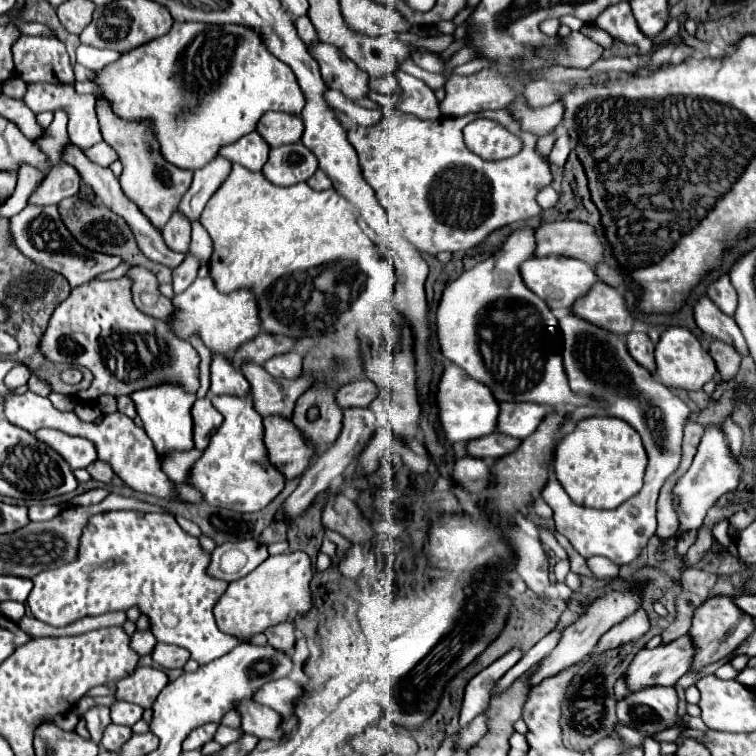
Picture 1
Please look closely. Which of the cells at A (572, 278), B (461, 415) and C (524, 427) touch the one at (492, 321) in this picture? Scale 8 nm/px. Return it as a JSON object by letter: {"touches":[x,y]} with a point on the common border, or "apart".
{"A":{"touches":[530,288]},"B":{"touches":[474,378]},"C":{"touches":[542,404]}}

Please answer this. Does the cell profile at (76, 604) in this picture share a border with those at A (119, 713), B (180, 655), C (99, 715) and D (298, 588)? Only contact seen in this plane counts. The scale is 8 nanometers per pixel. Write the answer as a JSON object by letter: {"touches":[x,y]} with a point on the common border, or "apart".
{"A":"apart","B":{"touches":[178,645]},"C":"apart","D":{"touches":[215,621]}}

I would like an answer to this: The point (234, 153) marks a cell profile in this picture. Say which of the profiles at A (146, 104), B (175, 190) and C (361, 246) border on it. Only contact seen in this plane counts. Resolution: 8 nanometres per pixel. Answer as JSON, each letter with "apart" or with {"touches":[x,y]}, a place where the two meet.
{"A":{"touches":[236,140]},"B":"apart","C":{"touches":[246,168]}}

